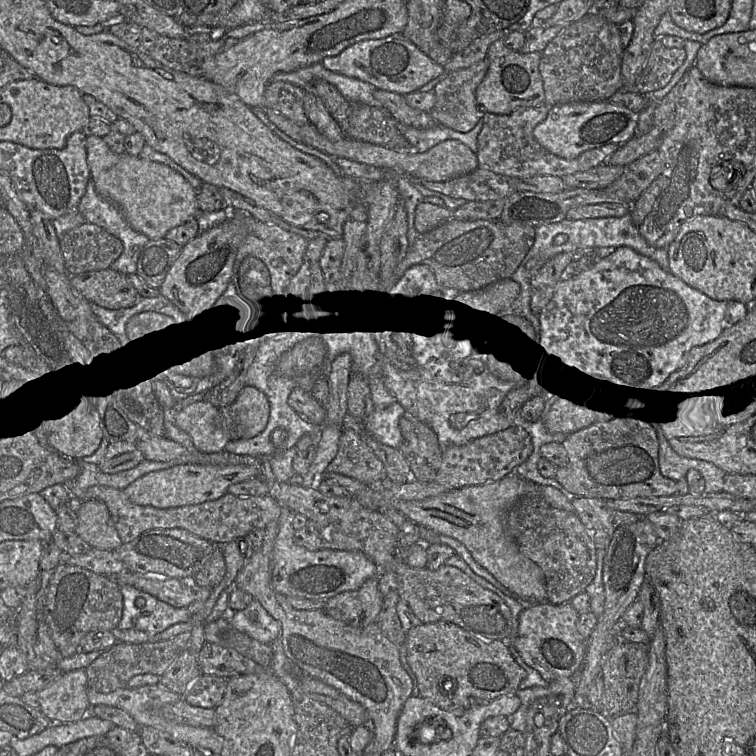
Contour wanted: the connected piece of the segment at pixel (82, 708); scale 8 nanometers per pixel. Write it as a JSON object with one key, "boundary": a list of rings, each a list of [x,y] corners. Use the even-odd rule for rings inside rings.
{"boundary":[[[84,670],[64,672],[38,692],[39,708],[52,723],[77,722],[92,708],[87,691],[88,682]]]}

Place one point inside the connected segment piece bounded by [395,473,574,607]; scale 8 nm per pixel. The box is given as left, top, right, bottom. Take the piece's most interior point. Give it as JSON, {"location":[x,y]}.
{"location":[473,515]}

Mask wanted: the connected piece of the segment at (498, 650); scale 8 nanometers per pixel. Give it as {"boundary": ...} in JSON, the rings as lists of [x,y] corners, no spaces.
{"boundary":[[[447,621],[421,623],[406,633],[407,662],[417,679],[419,696],[448,710],[467,710],[475,703],[494,700],[502,695],[516,694],[525,670],[516,662],[503,640],[476,637],[460,626]]]}

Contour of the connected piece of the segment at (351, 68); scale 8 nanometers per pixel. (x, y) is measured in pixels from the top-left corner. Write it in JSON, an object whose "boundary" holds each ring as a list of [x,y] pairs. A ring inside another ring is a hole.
{"boundary":[[[402,33],[381,39],[369,39],[346,47],[336,56],[322,60],[323,66],[333,72],[366,81],[376,88],[406,95],[445,74],[444,66],[435,63]]]}

